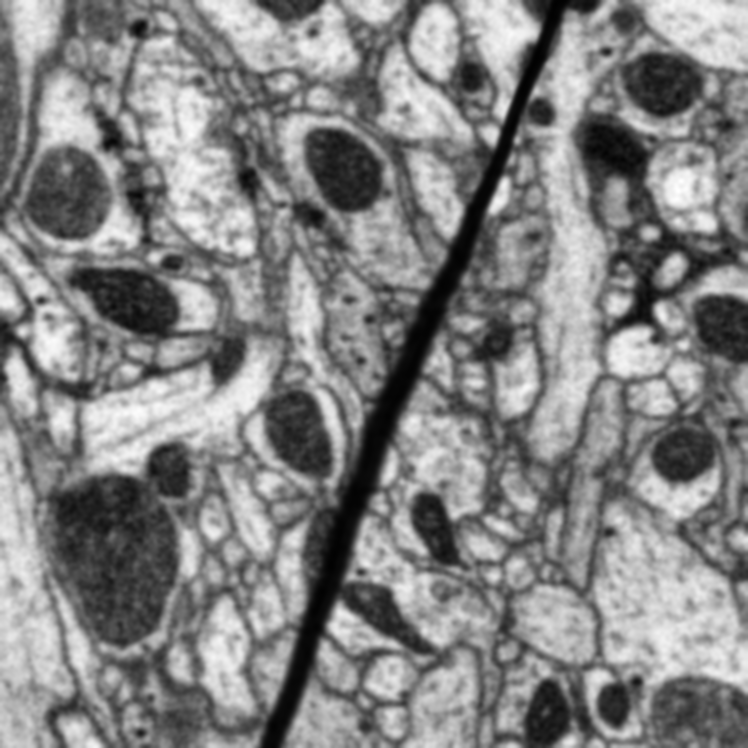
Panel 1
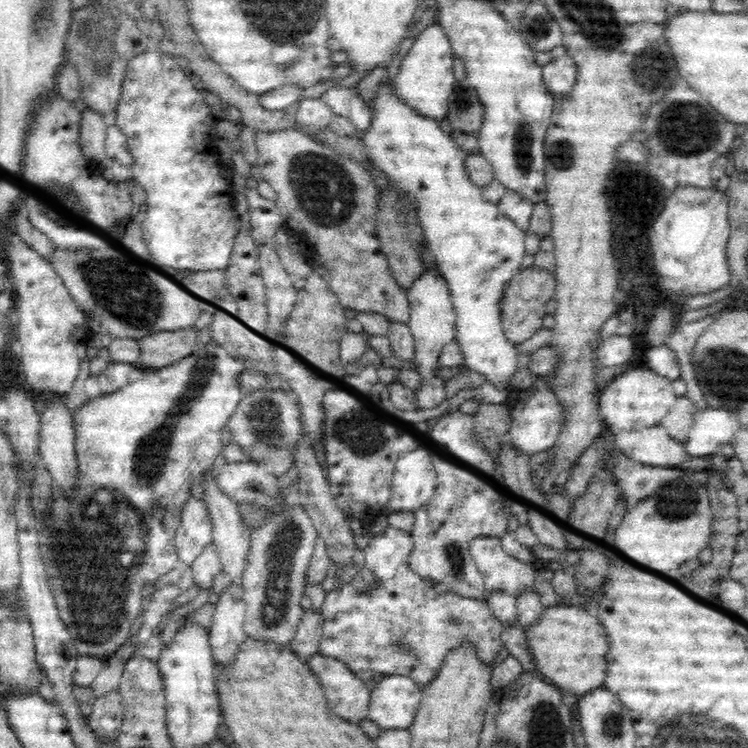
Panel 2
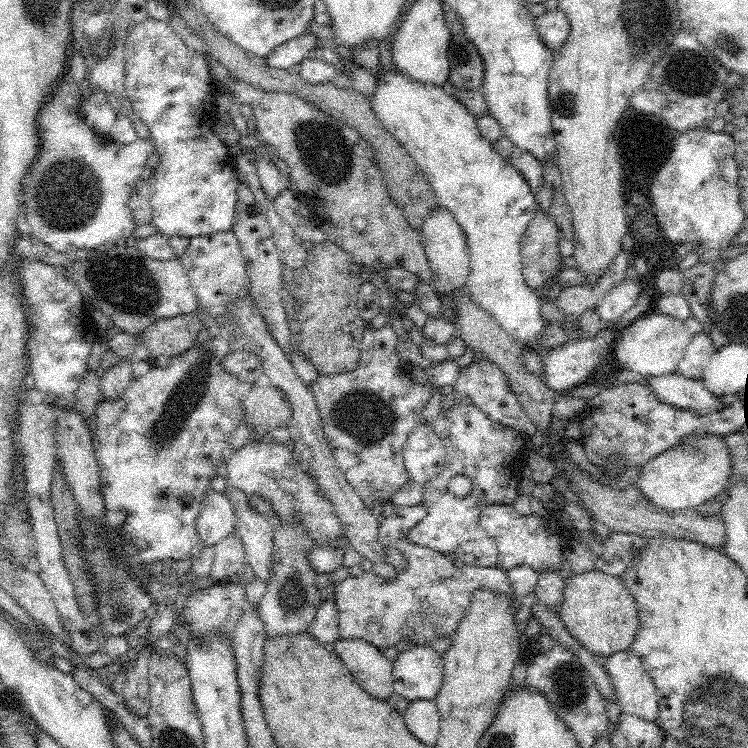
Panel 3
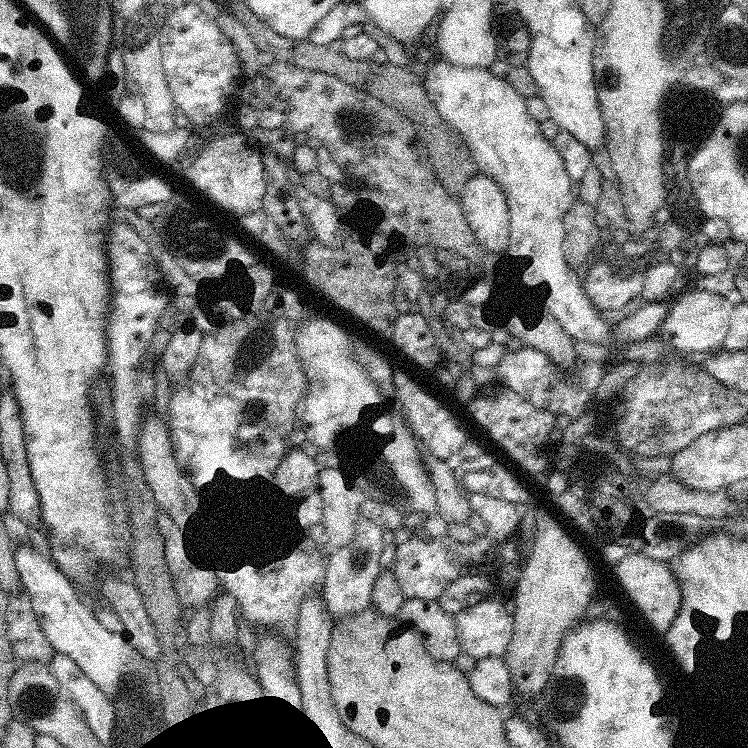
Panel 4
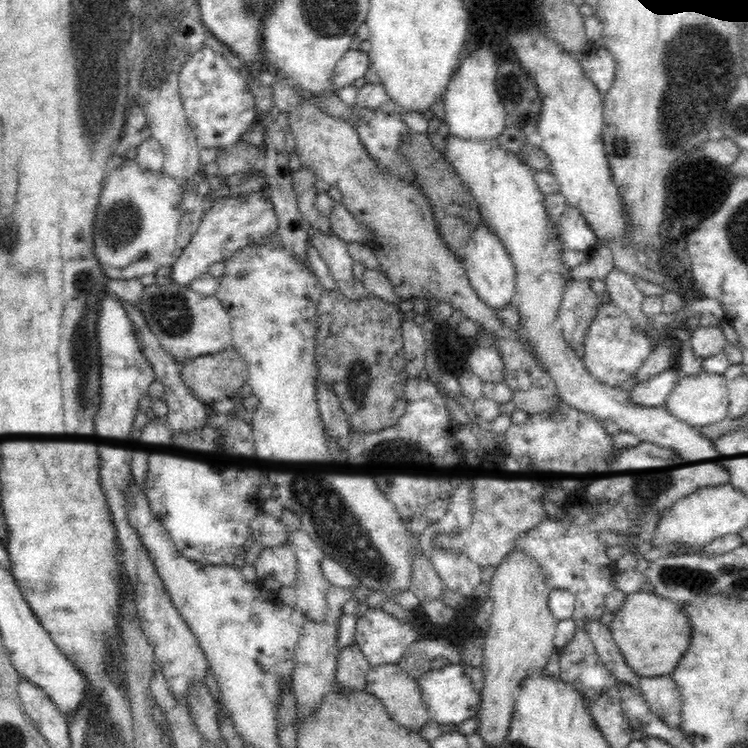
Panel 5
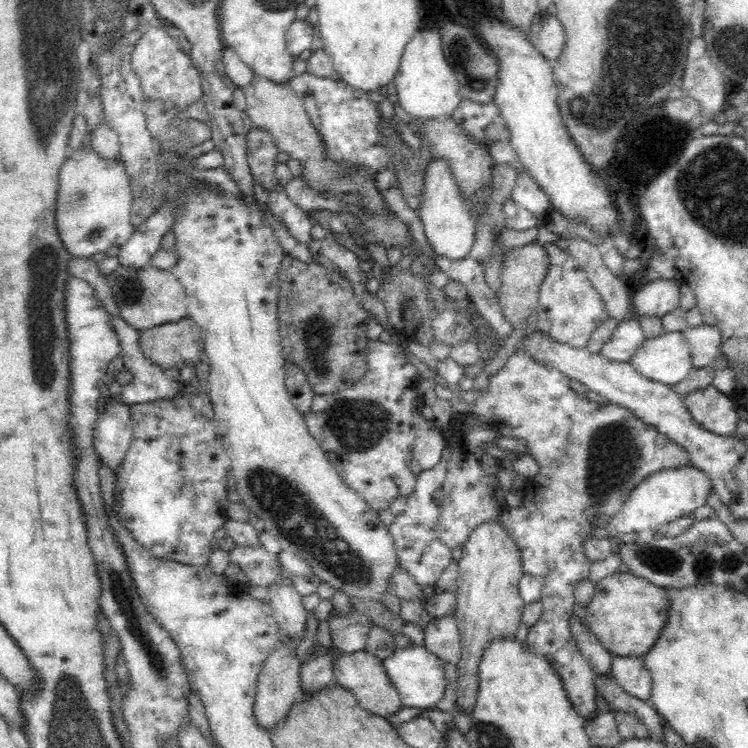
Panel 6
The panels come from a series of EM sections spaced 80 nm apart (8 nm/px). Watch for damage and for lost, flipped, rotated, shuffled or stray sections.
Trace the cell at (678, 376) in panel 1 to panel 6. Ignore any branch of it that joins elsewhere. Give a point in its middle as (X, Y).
(706, 342)

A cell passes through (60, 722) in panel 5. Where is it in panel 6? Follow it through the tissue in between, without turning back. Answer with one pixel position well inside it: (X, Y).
(4, 696)

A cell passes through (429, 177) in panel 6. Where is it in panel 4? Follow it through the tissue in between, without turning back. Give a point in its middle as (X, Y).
(485, 208)

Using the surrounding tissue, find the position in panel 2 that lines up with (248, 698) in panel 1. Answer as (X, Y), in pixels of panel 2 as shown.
(206, 698)

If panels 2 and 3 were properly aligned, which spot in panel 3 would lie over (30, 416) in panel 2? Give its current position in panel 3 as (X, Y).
(38, 408)

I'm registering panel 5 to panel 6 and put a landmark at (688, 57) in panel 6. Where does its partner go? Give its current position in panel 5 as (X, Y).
(738, 99)

